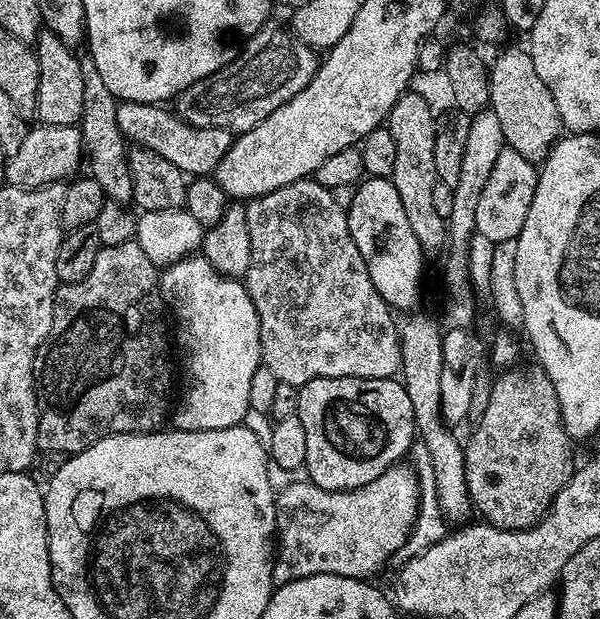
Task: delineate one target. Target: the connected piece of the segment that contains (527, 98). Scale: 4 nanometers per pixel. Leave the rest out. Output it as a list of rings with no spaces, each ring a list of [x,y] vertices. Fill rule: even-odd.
[[[520,47],[506,48],[496,60],[491,60],[488,88],[490,109],[498,117],[498,125],[502,125],[505,144],[522,153],[526,161],[543,164],[557,139],[561,138],[562,124],[558,105],[554,105],[550,89],[546,89],[542,77],[538,77],[531,54],[525,48],[524,51]]]

